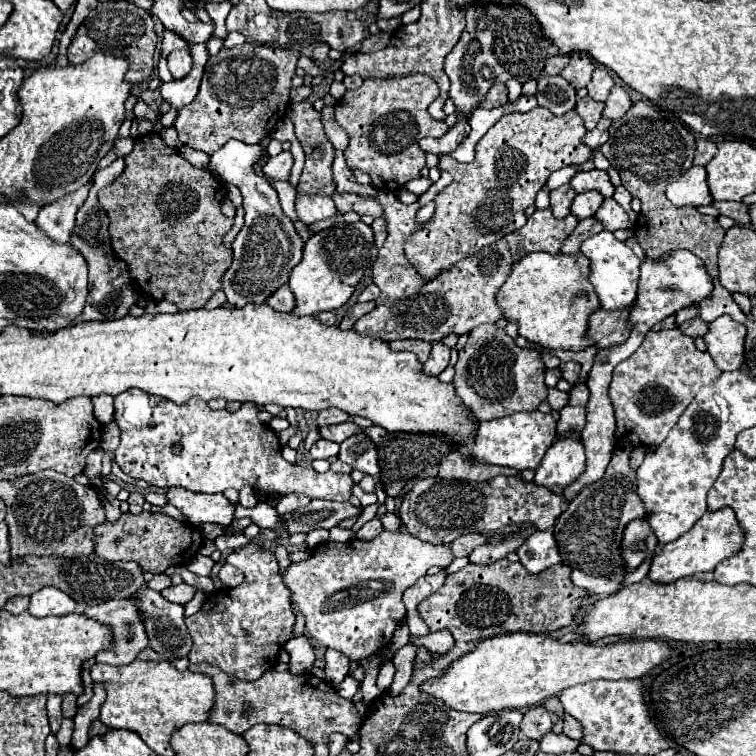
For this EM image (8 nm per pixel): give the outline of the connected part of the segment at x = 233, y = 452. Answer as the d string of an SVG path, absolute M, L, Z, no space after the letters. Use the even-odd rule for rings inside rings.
M124 391L114 399L114 421L120 427L122 439L120 447L116 449L116 463L120 469L134 477L142 479L154 487L182 487L188 491L198 491L198 493L222 493L230 487L242 489L244 485L252 485L258 493L262 491L264 495L272 493L304 493L312 499L332 499L332 501L348 501L352 497L352 487L354 481L350 475L344 473L318 473L312 467L302 467L302 465L290 465L282 457L282 447L276 437L276 433L258 421L258 409L252 403L242 403L240 411L230 413L230 411L214 411L208 407L206 401L202 399L190 399L184 405L176 405L168 399L160 399L156 395L148 395L144 391ZM174 445L180 445L182 449L178 453L172 451Z

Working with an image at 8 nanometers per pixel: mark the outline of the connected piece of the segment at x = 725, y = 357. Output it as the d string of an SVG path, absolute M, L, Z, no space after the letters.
M720 315L712 323L708 323L708 333L704 335L704 341L720 371L736 371L742 365L744 337L746 327L734 321L730 315Z

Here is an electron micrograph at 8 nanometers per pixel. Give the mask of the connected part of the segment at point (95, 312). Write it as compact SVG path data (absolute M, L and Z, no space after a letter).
M114 161L112 165L98 169L94 173L94 185L90 189L90 195L86 199L86 203L80 207L78 215L76 215L76 227L74 227L74 237L70 239L70 245L74 245L78 251L82 251L84 259L88 261L88 303L82 311L82 315L78 315L72 325L84 321L112 321L112 319L122 319L128 315L128 309L138 301L138 291L134 289L136 285L132 283L132 277L128 275L128 269L124 269L124 263L120 263L120 259L116 259L112 255L112 247L110 247L110 239L108 239L108 215L106 211L100 207L96 193L106 187L108 183L112 183L116 177L120 177L124 171L124 161Z

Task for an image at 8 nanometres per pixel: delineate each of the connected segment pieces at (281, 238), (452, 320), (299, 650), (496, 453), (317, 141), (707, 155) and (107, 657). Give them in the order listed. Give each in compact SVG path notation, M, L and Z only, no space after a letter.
M228 141L220 151L210 155L212 175L222 183L232 183L242 191L246 223L232 243L234 261L224 273L222 285L232 307L244 307L248 303L264 303L278 287L286 285L292 269L302 261L304 241L294 229L294 223L284 215L274 187L254 173L254 163L264 155L262 145L246 145L240 141Z
M380 191L378 201L386 211L384 219L388 223L388 239L382 245L380 255L372 267L372 277L382 293L376 299L376 309L358 319L354 329L360 335L380 337L388 343L396 339L422 339L428 343L436 343L450 333L468 335L478 325L504 319L504 313L496 303L496 293L508 279L512 265L534 251L558 255L564 239L574 231L578 223L576 219L572 219L572 215L556 219L552 215L552 209L536 209L520 231L498 239L488 253L480 251L476 255L470 255L454 263L450 269L442 271L438 277L426 281L418 275L418 271L408 263L404 255L406 239L424 227L416 223L416 213L420 205L417 202L404 205L390 191Z
M300 635L284 645L284 649L290 653L290 673L292 675L304 675L312 671L314 665L314 651L306 635Z
M540 411L516 413L480 423L476 443L472 445L472 455L484 463L512 467L516 471L538 469L546 449L554 443L554 437L556 437L556 419L552 415L544 415Z
M300 101L300 103L292 103L288 115L290 115L290 119L294 121L294 127L296 127L296 139L300 141L300 145L302 145L302 149L306 153L306 165L304 165L302 175L300 175L298 191L306 191L306 193L328 193L328 195L332 195L336 191L336 183L332 179L332 163L334 163L336 149L332 147L332 143L324 135L322 113L316 111L310 101Z
M698 139L694 165L708 165L714 155L716 155L716 143L710 139Z
M116 599L92 605L86 607L84 615L108 625L114 633L114 649L100 651L100 655L96 655L96 663L128 665L138 657L142 649L148 647L148 637L132 599Z

